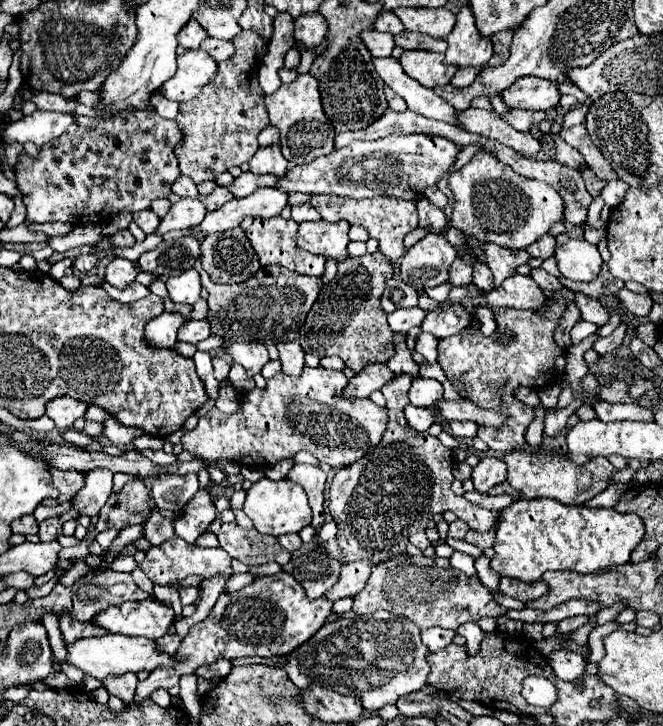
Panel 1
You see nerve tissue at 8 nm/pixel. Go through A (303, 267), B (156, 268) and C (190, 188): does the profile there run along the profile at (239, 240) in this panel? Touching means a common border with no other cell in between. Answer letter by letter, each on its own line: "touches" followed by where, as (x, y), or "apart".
A: touches (253, 249)
B: touches (199, 250)
C: apart

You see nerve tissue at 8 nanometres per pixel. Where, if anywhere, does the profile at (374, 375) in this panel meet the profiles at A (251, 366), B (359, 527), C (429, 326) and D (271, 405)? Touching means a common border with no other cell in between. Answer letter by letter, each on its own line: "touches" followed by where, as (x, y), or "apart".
A: apart
B: touches (388, 381)
C: apart
D: touches (347, 398)

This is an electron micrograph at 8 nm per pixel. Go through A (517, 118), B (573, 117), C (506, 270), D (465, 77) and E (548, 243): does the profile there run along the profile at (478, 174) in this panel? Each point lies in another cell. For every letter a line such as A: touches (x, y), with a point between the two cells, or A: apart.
A: apart
B: apart
C: touches (501, 246)
D: apart
E: touches (536, 240)

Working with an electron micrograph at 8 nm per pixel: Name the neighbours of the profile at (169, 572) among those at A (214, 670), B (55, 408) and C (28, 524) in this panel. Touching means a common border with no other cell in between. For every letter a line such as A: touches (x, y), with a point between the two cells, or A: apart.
A: apart
B: apart
C: apart

